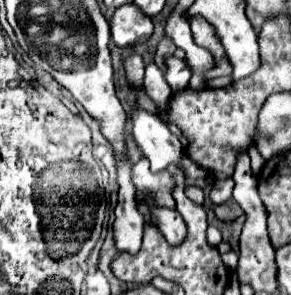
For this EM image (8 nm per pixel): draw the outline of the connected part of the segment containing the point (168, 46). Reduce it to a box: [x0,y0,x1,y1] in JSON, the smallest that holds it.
[155,35,177,71]

